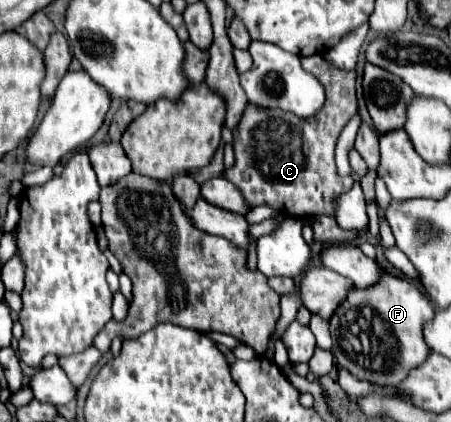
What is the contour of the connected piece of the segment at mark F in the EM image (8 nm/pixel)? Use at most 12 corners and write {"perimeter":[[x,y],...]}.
{"perimeter":[[397,275],[353,289],[329,319],[357,379],[397,387],[431,355],[435,309]]}

